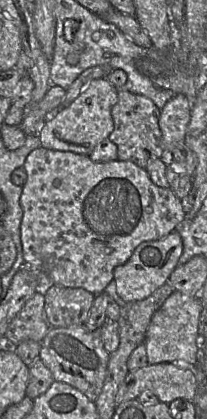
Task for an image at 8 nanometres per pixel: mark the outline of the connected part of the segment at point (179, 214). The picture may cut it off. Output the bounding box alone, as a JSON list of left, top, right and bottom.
[20,146,186,295]

